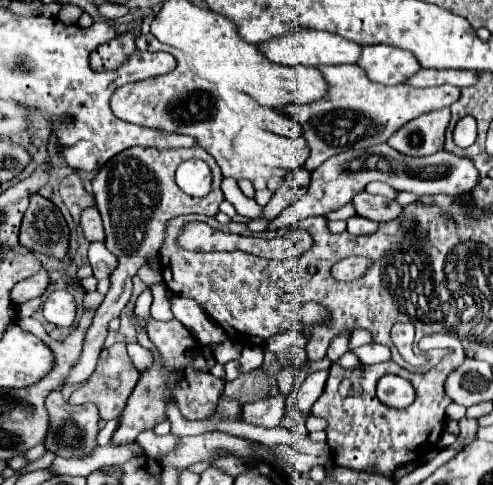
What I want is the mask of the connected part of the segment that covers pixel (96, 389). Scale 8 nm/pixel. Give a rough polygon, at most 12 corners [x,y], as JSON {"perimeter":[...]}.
{"perimeter":[[124,343],[100,353],[96,371],[72,393],[72,405],[94,403],[116,419],[138,371]]}

